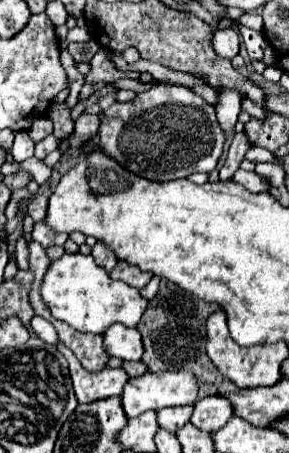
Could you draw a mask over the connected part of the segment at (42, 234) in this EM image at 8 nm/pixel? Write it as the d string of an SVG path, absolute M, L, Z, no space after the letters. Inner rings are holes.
M34 223L32 229L32 239L38 241L42 247L52 247L52 245L62 245L68 235L60 235L58 231L50 229L46 223Z

